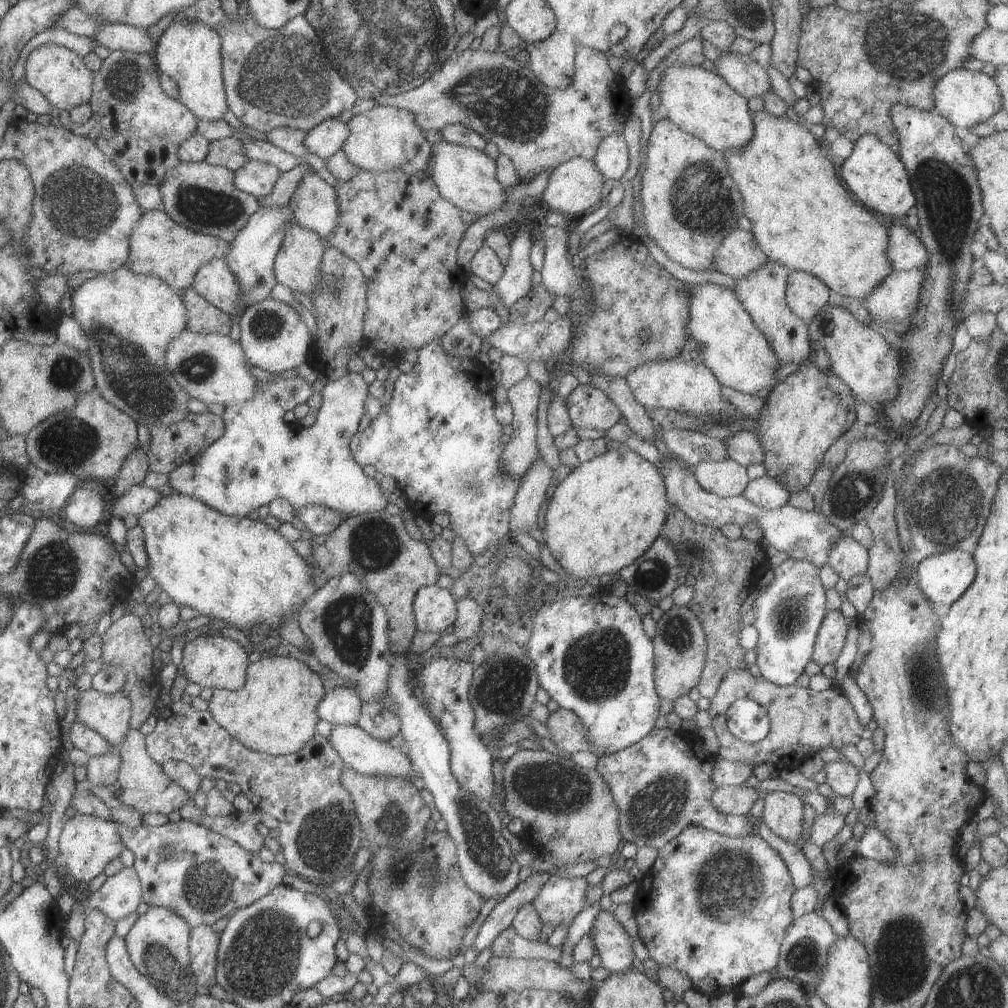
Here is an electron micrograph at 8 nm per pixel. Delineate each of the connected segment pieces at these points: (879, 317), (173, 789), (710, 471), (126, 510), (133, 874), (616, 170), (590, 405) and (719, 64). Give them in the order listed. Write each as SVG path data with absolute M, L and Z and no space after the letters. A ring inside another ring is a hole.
M924 269L893 271L866 296L863 302L874 321L907 321L920 302Z
M130 729L124 744L121 744L119 747L122 762L117 781L111 786L111 790L122 804L138 810L142 815L147 812L168 815L174 810L180 810L182 806L186 805L188 800L193 800L192 795L186 790L183 791L180 785L167 778L161 764L154 762L150 758L146 750L145 735L138 729Z
M729 458L720 462L698 462L693 471L698 484L719 497L740 496L751 481L747 468Z
M132 486L130 490L126 490L122 496L116 496L112 515L121 519L128 514L134 514L138 517L142 512L150 510L152 506L156 506L162 498L165 491L146 488L146 486Z
M125 867L107 877L96 891L88 891L83 898L88 910L102 910L114 922L134 914L142 902L142 883L134 867Z
M610 133L605 136L593 161L605 180L614 180L616 183L625 178L630 166L630 157L624 135Z
M579 384L565 400L574 428L610 430L621 412L610 397L592 384Z
M729 50L722 51L714 61L718 73L740 96L744 98L763 97L772 88L766 69L750 55Z

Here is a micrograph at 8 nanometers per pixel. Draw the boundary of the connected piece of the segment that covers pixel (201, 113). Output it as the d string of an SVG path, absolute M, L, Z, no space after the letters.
M176 17L156 42L154 57L160 72L167 74L178 85L180 98L198 119L222 120L228 104L223 81L222 40L220 34L192 17Z

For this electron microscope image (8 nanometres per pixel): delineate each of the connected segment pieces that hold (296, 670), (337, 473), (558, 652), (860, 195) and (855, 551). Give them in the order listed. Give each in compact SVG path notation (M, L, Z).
M274 655L262 657L248 666L247 683L240 690L214 689L214 694L209 700L209 711L232 738L236 738L249 749L274 756L286 755L298 752L317 732L316 723L321 719L317 708L326 692L322 678L304 662Z
M349 372L340 380L326 382L321 392L322 405L315 422L311 427L303 427L299 423L285 422L283 416L314 394L311 385L298 376L268 382L258 378L258 388L250 400L226 406L221 416L225 424L224 434L192 460L177 464L168 474L167 490L198 498L210 508L230 516L248 517L252 510L257 510L260 505L269 504L278 497L288 500L296 510L306 504L322 504L340 512L344 517L385 510L388 501L382 484L364 474L363 467L354 460L349 447L353 434L360 430L368 388L362 373Z
M596 591L586 597L562 594L537 609L532 636L524 647L535 663L540 686L560 707L578 715L584 730L588 730L592 752L599 757L642 740L655 727L660 714L660 695L654 680L655 654L652 639L642 629L642 617L630 602L611 592Z
M863 134L858 138L852 154L843 164L838 164L838 175L861 204L886 217L907 216L908 210L917 203L910 176L896 149L888 147L873 134Z
M849 532L828 550L828 565L832 566L839 578L850 580L854 575L865 574L870 561L868 551L852 538Z

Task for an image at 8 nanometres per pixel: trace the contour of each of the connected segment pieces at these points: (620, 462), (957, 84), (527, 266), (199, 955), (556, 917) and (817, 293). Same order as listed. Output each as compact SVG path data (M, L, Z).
M623 443L615 450L580 463L558 484L545 514L544 541L561 568L573 578L602 576L607 579L636 562L663 535L669 507L664 478L656 465Z
M954 69L948 72L934 88L935 111L955 127L972 128L1003 108L1002 93L994 77L970 69Z
M527 220L522 222L522 228L511 242L511 253L508 266L500 282L493 285L498 298L510 307L520 300L532 288L532 273L534 268L530 262L533 242Z
M197 926L190 932L190 970L196 984L216 985L216 954L220 936L212 926Z
M552 875L549 881L538 892L538 898L532 906L538 912L543 924L568 926L573 918L586 908L586 888L589 884L586 877L568 879L563 876Z
M791 271L787 281L788 308L807 324L834 298L831 288L806 271Z

